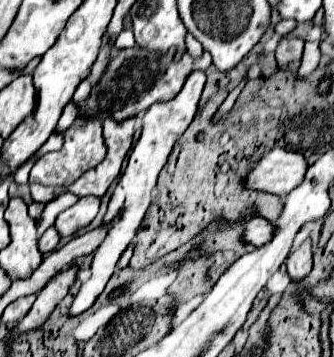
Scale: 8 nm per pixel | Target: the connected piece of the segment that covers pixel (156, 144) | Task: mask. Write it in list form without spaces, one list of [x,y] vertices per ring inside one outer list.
[[[194,71],[182,91],[170,99],[170,101],[164,101],[164,103],[156,103],[152,105],[146,113],[144,113],[144,129],[142,129],[142,135],[138,139],[138,143],[134,145],[132,153],[130,153],[130,161],[128,161],[128,167],[126,171],[120,175],[118,179],[118,185],[110,197],[110,203],[108,203],[108,211],[104,215],[104,225],[108,225],[108,231],[106,231],[106,237],[104,241],[98,245],[98,249],[94,251],[94,259],[90,263],[90,279],[86,283],[82,283],[78,295],[74,297],[70,309],[68,309],[68,315],[74,317],[74,315],[80,315],[84,313],[86,309],[90,309],[94,305],[94,301],[98,299],[98,295],[104,291],[108,279],[112,277],[114,269],[116,269],[116,263],[120,259],[120,255],[126,251],[126,247],[132,243],[132,239],[136,237],[138,229],[140,229],[140,223],[142,223],[142,217],[146,213],[146,209],[150,207],[152,203],[152,189],[156,185],[156,179],[158,179],[158,173],[160,169],[166,165],[166,159],[172,151],[172,145],[176,143],[176,139],[180,137],[182,129],[186,129],[198,109],[198,101],[200,101],[200,95],[202,95],[202,89],[204,89],[204,83],[206,83],[206,75],[204,71]]]

